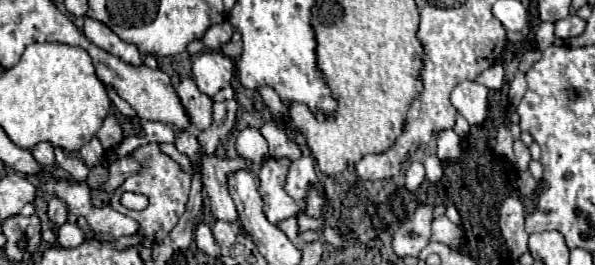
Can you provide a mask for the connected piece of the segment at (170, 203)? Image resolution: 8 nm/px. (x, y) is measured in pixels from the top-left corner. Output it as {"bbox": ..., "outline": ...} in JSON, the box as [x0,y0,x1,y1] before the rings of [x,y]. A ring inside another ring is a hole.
{"bbox":[111,144,191,242],"outline":[[[147,144],[147,146],[141,146],[133,152],[133,156],[141,162],[141,172],[127,178],[115,192],[113,192],[113,198],[111,198],[111,206],[125,214],[125,216],[131,216],[139,222],[139,234],[155,234],[157,236],[157,242],[163,240],[171,228],[177,224],[177,220],[183,216],[185,212],[185,204],[187,204],[187,196],[189,196],[189,186],[191,186],[191,174],[183,172],[181,166],[177,162],[173,162],[167,154],[163,154],[159,150],[157,144]],[[123,192],[135,192],[135,194],[143,194],[149,198],[149,206],[145,210],[129,210],[125,208],[119,200],[121,200],[121,194]]]}

